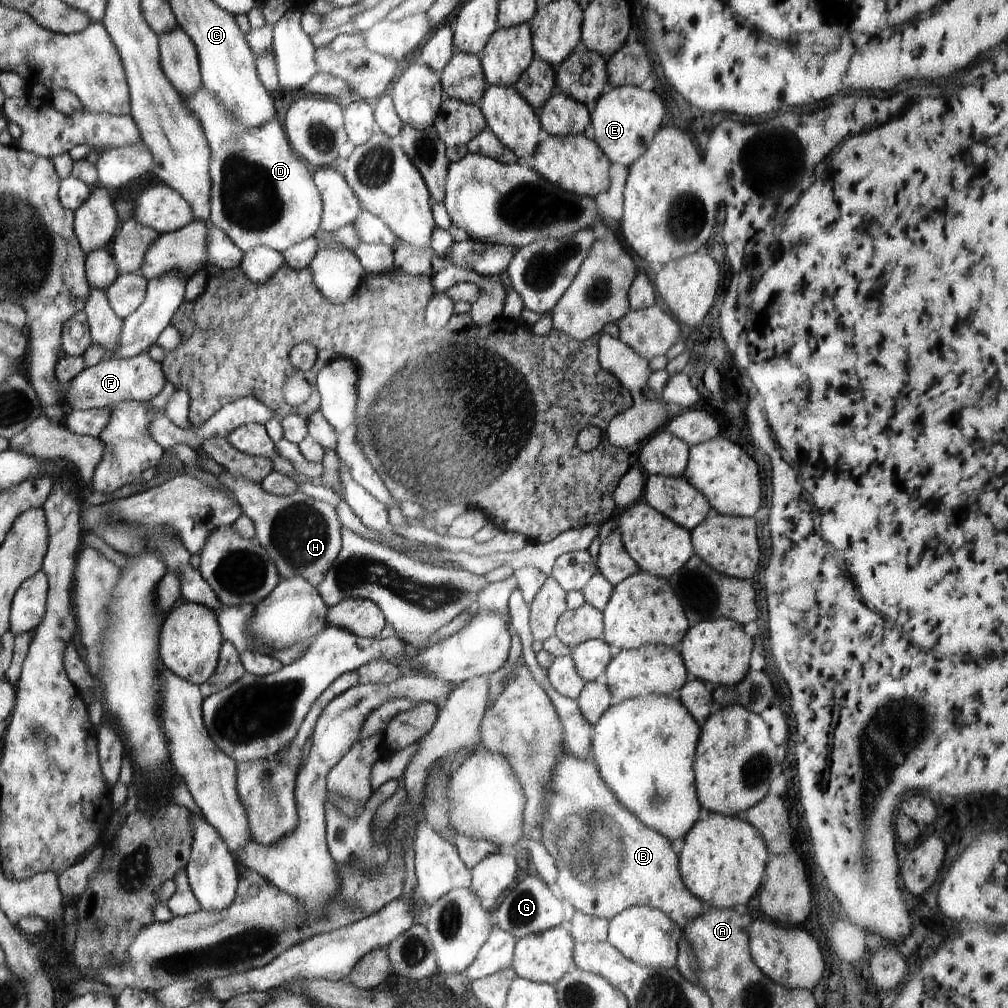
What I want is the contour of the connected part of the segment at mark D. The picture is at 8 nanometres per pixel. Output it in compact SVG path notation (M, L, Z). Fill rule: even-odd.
M204 86L190 96L182 96L182 102L198 117L210 148L210 224L222 230L243 254L257 245L271 247L283 254L294 244L321 234L323 201L312 178L313 169L291 149L277 118L260 128L245 128Z

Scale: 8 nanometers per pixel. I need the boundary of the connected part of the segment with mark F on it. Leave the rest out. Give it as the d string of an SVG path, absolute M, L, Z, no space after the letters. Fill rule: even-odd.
M141 353L130 359L109 356L91 368L84 367L83 357L62 355L54 375L57 384L63 387L64 404L68 410L80 411L112 410L125 401L148 403L161 394L167 383L161 364L153 362L148 353Z

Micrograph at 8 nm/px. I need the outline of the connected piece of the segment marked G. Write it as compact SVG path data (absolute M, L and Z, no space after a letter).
M526 876L506 894L493 913L493 923L504 932L509 932L516 940L527 934L544 932L556 926L566 925L564 914L567 905L550 891L548 885L539 876Z

